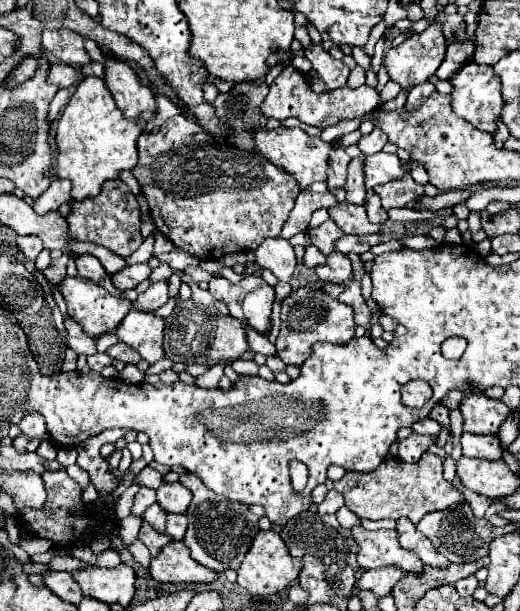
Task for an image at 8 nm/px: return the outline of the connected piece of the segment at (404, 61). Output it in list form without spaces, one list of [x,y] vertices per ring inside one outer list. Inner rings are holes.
[[[430,25],[420,35],[390,47],[384,57],[384,67],[392,81],[396,81],[404,91],[410,91],[434,77],[434,67],[440,67],[444,53],[446,39],[440,27]]]

